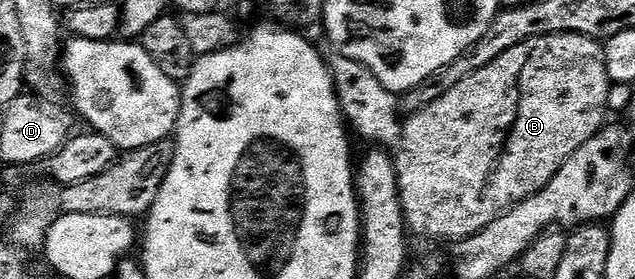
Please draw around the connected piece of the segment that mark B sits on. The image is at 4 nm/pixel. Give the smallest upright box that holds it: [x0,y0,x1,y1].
[400,35,613,241]

